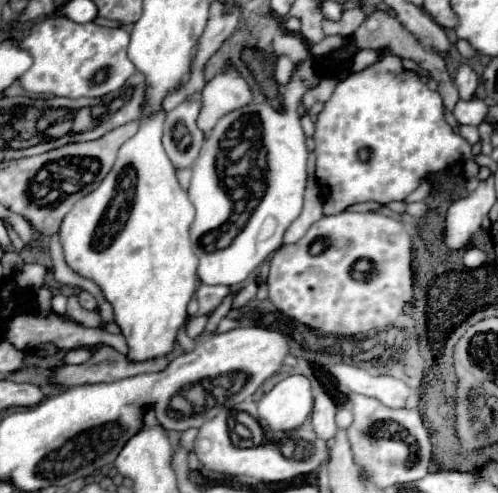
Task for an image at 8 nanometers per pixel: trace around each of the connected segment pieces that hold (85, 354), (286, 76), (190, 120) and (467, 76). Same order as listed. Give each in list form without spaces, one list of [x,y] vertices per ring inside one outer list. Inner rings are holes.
[[[73,349],[73,351],[69,351],[65,355],[65,363],[79,365],[79,363],[85,363],[89,357],[91,357],[91,351],[87,351],[87,349]]]
[[[279,57],[275,67],[275,79],[279,87],[285,87],[291,81],[291,75],[293,75],[293,63],[289,61],[289,57]]]
[[[189,99],[167,115],[163,145],[177,169],[191,167],[201,151],[205,135],[197,127],[199,111],[201,111],[201,103]]]
[[[459,63],[455,67],[455,85],[457,85],[457,91],[459,91],[461,99],[473,99],[477,83],[479,83],[479,77],[469,65]]]

